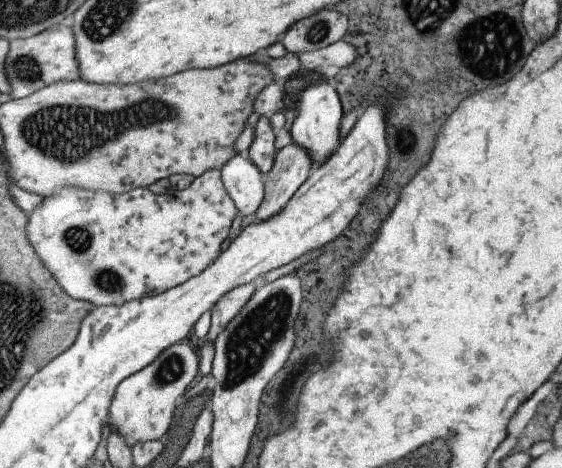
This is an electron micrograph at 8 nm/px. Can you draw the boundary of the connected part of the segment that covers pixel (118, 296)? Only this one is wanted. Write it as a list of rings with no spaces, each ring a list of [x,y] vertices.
[[[212,169],[197,177],[188,188],[165,196],[157,196],[149,188],[137,188],[117,196],[61,188],[54,196],[43,197],[43,202],[28,214],[26,234],[41,262],[71,298],[94,306],[121,306],[151,294],[163,294],[201,274],[224,250],[237,214],[233,200],[225,191],[220,170]]]

